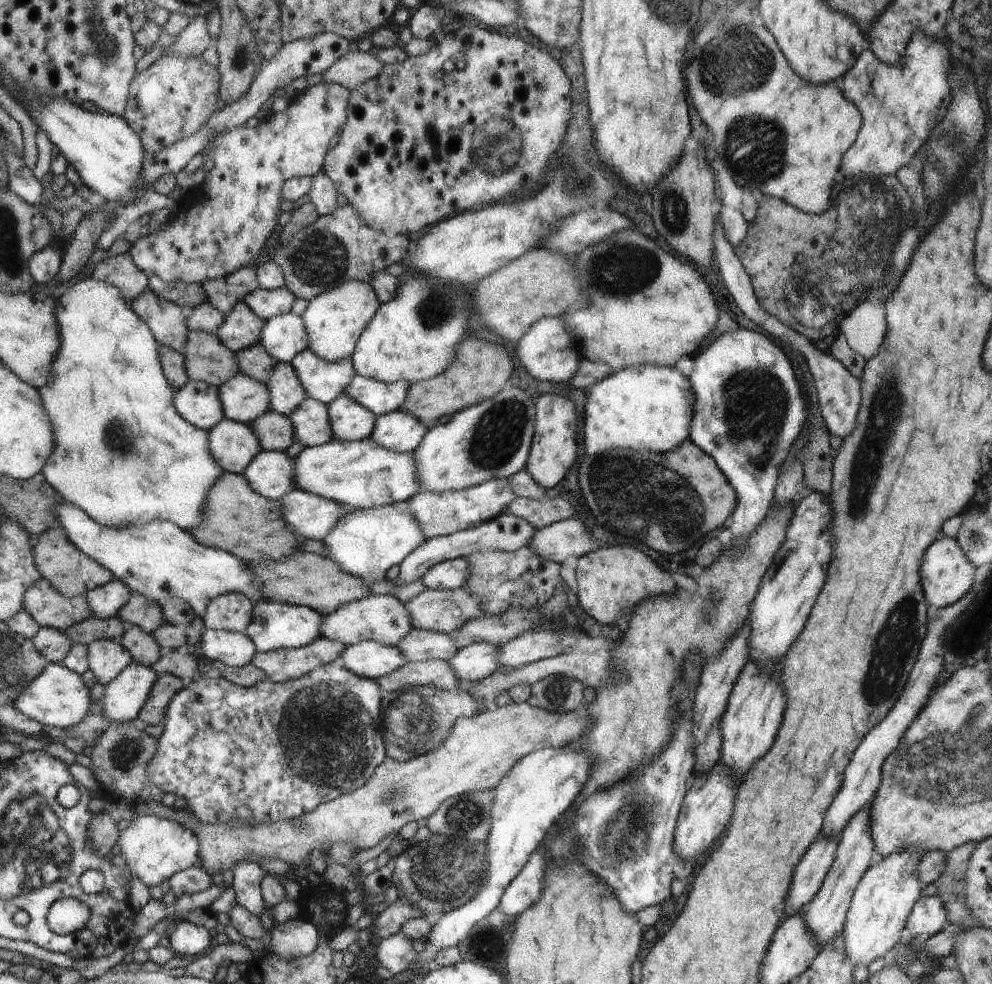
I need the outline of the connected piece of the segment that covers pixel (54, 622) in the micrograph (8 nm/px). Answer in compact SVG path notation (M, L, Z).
M48 578L40 580L28 590L25 609L42 627L64 631L95 615L87 595L68 598L58 588L54 588Z

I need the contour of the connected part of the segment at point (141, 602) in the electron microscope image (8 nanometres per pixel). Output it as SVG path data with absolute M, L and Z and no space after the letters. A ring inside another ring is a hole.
M140 593L132 594L130 602L122 608L119 616L120 620L124 620L128 627L140 626L148 634L153 634L167 622L163 606Z

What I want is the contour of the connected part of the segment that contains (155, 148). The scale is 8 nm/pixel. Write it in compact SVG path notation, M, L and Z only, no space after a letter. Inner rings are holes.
M168 54L140 72L131 86L126 120L143 140L147 153L156 153L174 146L200 132L218 111L222 76L204 56L182 58Z

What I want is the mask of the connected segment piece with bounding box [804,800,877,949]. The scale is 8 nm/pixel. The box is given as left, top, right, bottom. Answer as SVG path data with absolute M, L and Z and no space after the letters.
M872 800L846 824L846 828L842 830L843 834L840 835L838 848L836 848L835 862L832 863L828 874L824 877L823 886L804 908L806 910L804 918L808 920L806 924L810 932L818 938L820 949L828 946L828 942L842 932L852 893L866 870L877 858L872 832L870 832L870 810L872 810Z

